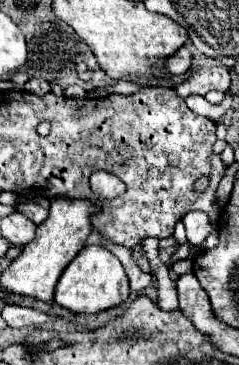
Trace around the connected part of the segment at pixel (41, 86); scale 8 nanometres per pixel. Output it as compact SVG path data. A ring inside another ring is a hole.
M31 78L25 84L25 90L33 92L33 94L47 94L49 92L49 82L45 78Z

